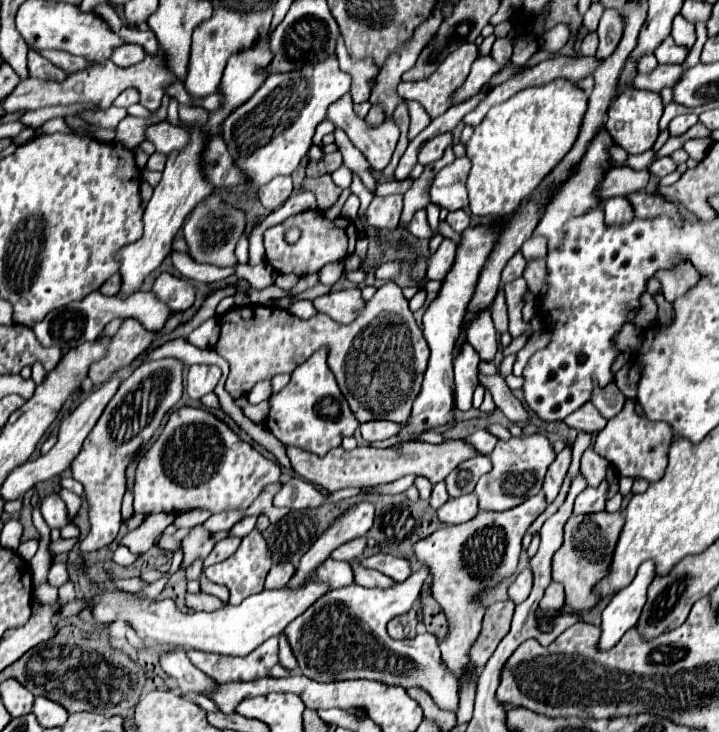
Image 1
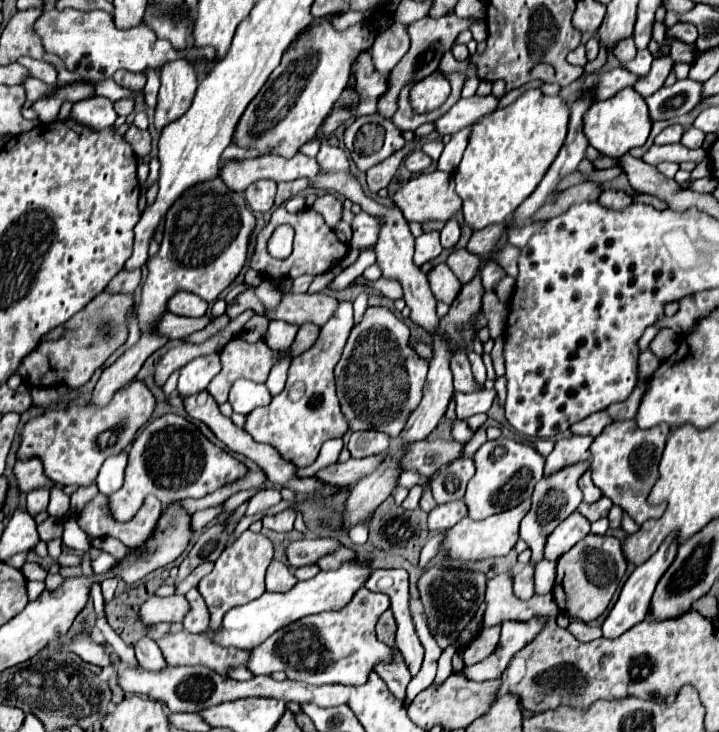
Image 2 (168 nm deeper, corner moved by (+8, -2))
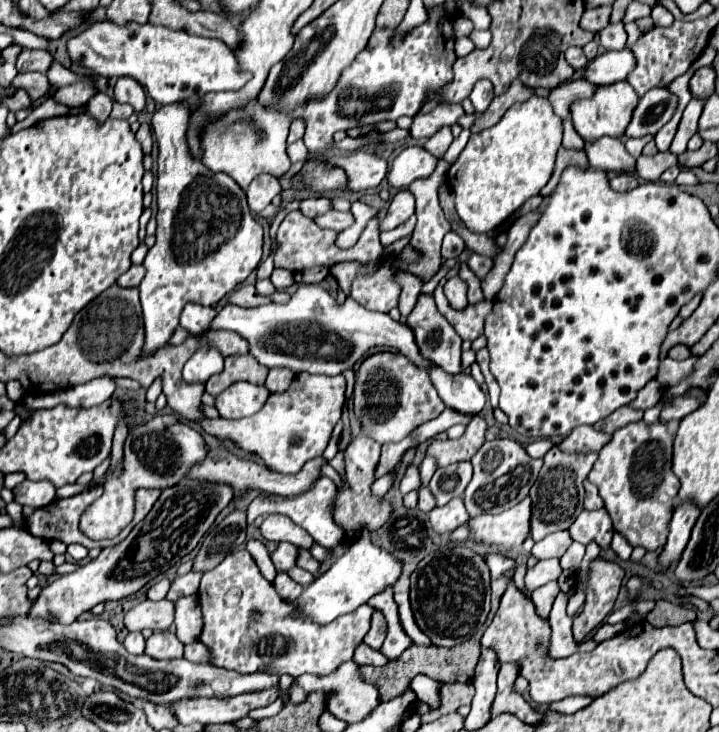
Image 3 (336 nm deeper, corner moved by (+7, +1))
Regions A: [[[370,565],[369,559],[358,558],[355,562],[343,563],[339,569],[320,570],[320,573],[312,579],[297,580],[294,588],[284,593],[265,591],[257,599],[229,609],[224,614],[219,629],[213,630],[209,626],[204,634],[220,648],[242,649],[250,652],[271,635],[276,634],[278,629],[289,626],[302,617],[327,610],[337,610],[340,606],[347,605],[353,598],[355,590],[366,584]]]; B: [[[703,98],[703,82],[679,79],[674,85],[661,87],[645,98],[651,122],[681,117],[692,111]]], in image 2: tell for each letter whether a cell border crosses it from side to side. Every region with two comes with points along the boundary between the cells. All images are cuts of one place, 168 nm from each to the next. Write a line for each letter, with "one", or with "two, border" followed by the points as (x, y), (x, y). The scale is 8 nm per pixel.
A: one
B: one

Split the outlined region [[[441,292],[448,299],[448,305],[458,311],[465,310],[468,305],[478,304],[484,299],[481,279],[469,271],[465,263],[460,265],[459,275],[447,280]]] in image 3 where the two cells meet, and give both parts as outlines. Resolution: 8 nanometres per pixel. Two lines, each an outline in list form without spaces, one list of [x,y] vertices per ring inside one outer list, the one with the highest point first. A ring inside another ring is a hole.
[[[465,263],[460,265],[459,277],[466,281],[469,305],[478,304],[484,299],[484,293],[481,290],[481,279],[477,278],[472,271],[469,271]]]
[[[459,275],[447,280],[445,286],[441,288],[441,292],[445,294],[445,298],[448,299],[448,305],[452,306],[453,310],[465,310],[469,305],[467,284]]]

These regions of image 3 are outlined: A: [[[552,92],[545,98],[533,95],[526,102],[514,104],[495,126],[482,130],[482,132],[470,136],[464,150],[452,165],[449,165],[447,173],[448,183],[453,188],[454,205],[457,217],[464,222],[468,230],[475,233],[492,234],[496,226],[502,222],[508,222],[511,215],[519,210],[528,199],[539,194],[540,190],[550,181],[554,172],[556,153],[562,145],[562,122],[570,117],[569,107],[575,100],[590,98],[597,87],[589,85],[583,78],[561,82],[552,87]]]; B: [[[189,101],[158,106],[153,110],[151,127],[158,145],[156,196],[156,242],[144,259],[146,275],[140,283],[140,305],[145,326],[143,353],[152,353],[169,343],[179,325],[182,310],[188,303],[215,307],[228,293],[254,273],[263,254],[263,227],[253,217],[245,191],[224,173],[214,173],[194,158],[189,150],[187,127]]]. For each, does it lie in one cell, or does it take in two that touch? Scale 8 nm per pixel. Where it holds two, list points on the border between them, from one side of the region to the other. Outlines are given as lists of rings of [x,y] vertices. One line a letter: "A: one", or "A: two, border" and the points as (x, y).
A: two, border (547, 98), (554, 112), (562, 119)
B: one

